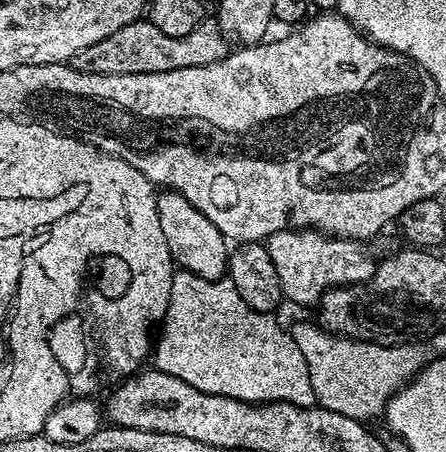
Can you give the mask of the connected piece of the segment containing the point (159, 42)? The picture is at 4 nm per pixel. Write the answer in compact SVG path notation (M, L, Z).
M139 19L120 27L120 31L112 31L108 39L100 39L100 43L84 47L84 51L76 51L72 64L81 73L123 77L180 71L180 67L204 67L208 63L216 63L227 52L228 41L219 29L217 20L204 19L196 27L196 31L183 37L173 37L164 35L164 31L159 31L157 27L152 27L148 19Z

